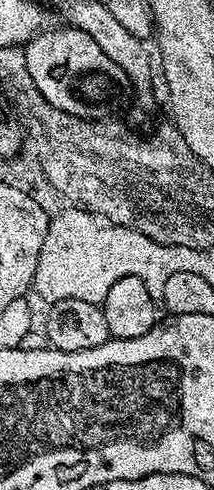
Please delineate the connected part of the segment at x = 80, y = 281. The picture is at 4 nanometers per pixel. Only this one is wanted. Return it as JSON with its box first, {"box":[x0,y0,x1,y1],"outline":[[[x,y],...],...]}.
{"box":[34,209,170,304],"outline":[[[70,209],[49,218],[46,241],[42,241],[42,253],[38,253],[34,284],[35,294],[40,294],[45,304],[63,299],[103,304],[110,285],[131,275],[150,289],[153,299],[162,300],[162,289],[166,289],[166,280],[170,277],[168,247],[129,227],[105,225],[91,211]]]}

